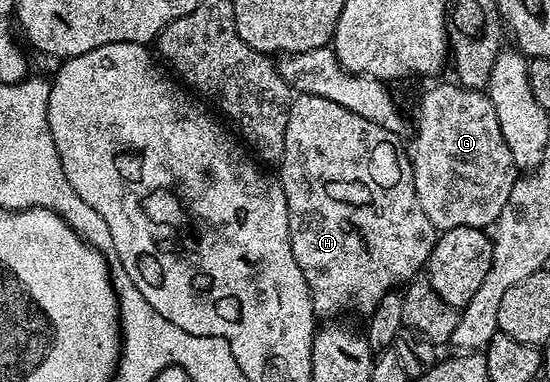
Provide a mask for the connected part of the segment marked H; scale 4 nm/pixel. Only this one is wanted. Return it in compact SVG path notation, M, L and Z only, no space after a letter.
M300 94L293 99L288 111L286 150L284 159L278 165L278 171L280 171L278 179L286 194L288 229L290 230L290 246L294 250L294 262L298 262L298 270L302 270L302 278L306 278L306 286L310 286L312 305L317 317L340 318L343 312L348 312L351 308L361 312L361 317L371 316L388 292L407 285L408 281L415 280L421 275L422 269L427 265L430 254L434 250L438 230L430 222L430 218L426 218L426 210L422 210L422 202L418 202L418 194L414 188L411 155L406 151L405 145L403 148L396 140L399 140L397 133L387 132L382 126L362 118L362 114L354 114L346 110L346 106L338 106L338 102L330 102L330 98Z

